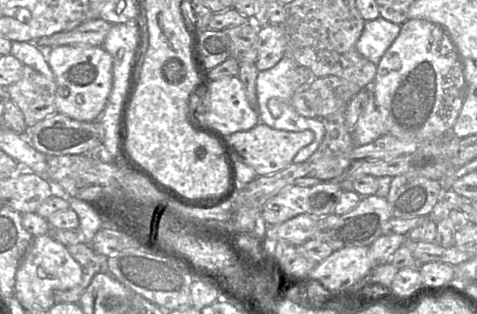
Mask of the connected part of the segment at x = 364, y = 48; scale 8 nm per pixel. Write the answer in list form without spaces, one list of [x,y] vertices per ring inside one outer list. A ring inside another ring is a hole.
[[[382,17],[366,21],[363,32],[356,43],[356,50],[363,57],[377,64],[398,37],[400,30],[401,25]]]

